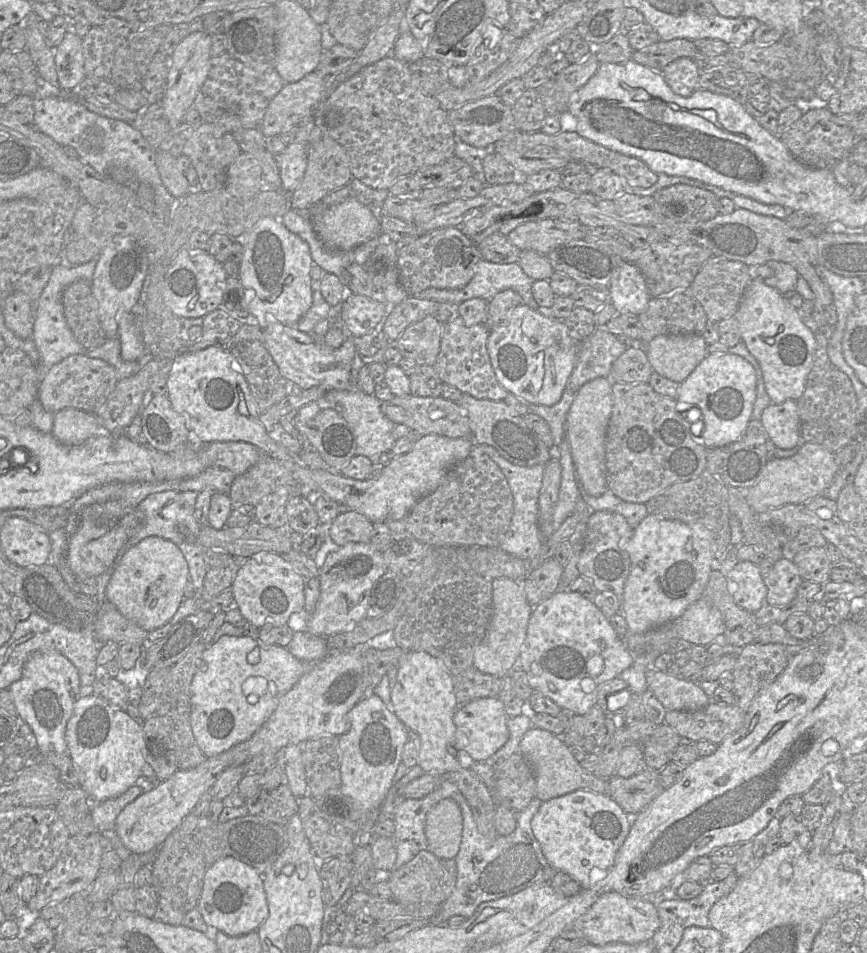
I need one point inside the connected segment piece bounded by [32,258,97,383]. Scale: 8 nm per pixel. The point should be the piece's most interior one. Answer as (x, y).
(53, 338)

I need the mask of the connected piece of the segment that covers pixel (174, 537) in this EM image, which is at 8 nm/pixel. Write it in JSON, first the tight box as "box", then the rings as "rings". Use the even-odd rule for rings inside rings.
{"box":[95,491,209,610],"rings":[[[163,491],[148,495],[136,507],[137,517],[139,519],[138,529],[131,534],[128,541],[117,553],[114,563],[102,574],[95,577],[97,582],[97,600],[100,605],[106,600],[106,586],[116,568],[127,550],[138,544],[141,540],[149,536],[157,536],[171,541],[181,550],[185,557],[188,569],[189,578],[194,586],[193,598],[199,603],[199,610],[206,609],[206,603],[202,600],[204,577],[209,569],[205,562],[205,549],[197,543],[196,539],[200,533],[202,525],[200,525],[194,515],[195,503],[198,492],[195,491]]]}

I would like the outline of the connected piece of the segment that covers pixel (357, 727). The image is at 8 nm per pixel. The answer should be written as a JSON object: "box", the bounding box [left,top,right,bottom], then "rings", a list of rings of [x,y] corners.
{"box":[339,694,410,811],"rings":[[[375,694],[364,696],[348,713],[349,730],[339,736],[340,788],[354,804],[366,811],[376,811],[394,784],[410,731]]]}

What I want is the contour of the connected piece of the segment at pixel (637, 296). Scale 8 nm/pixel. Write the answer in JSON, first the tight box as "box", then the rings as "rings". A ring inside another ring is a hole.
{"box":[608,262,651,316],"rings":[[[629,262],[618,267],[608,289],[611,304],[619,314],[638,316],[651,299],[641,271]]]}

